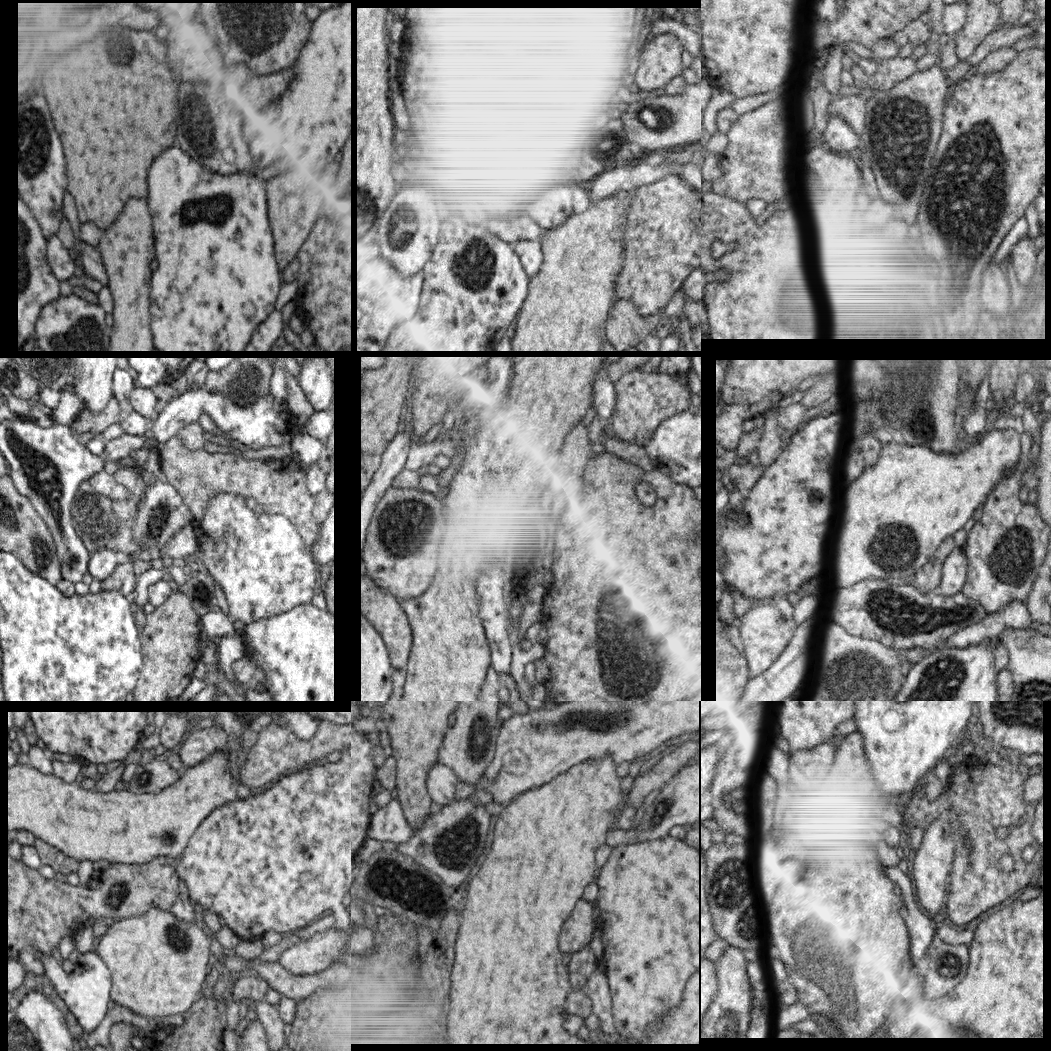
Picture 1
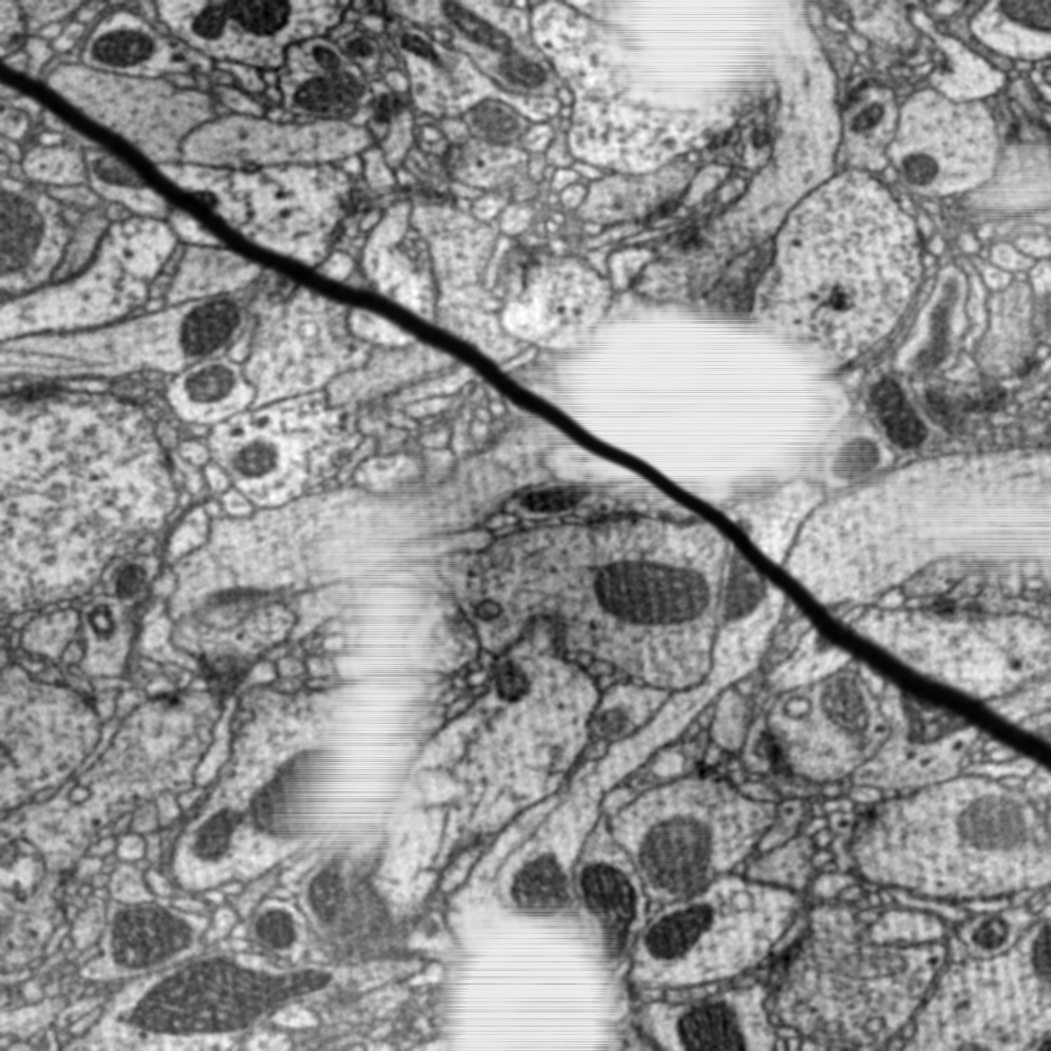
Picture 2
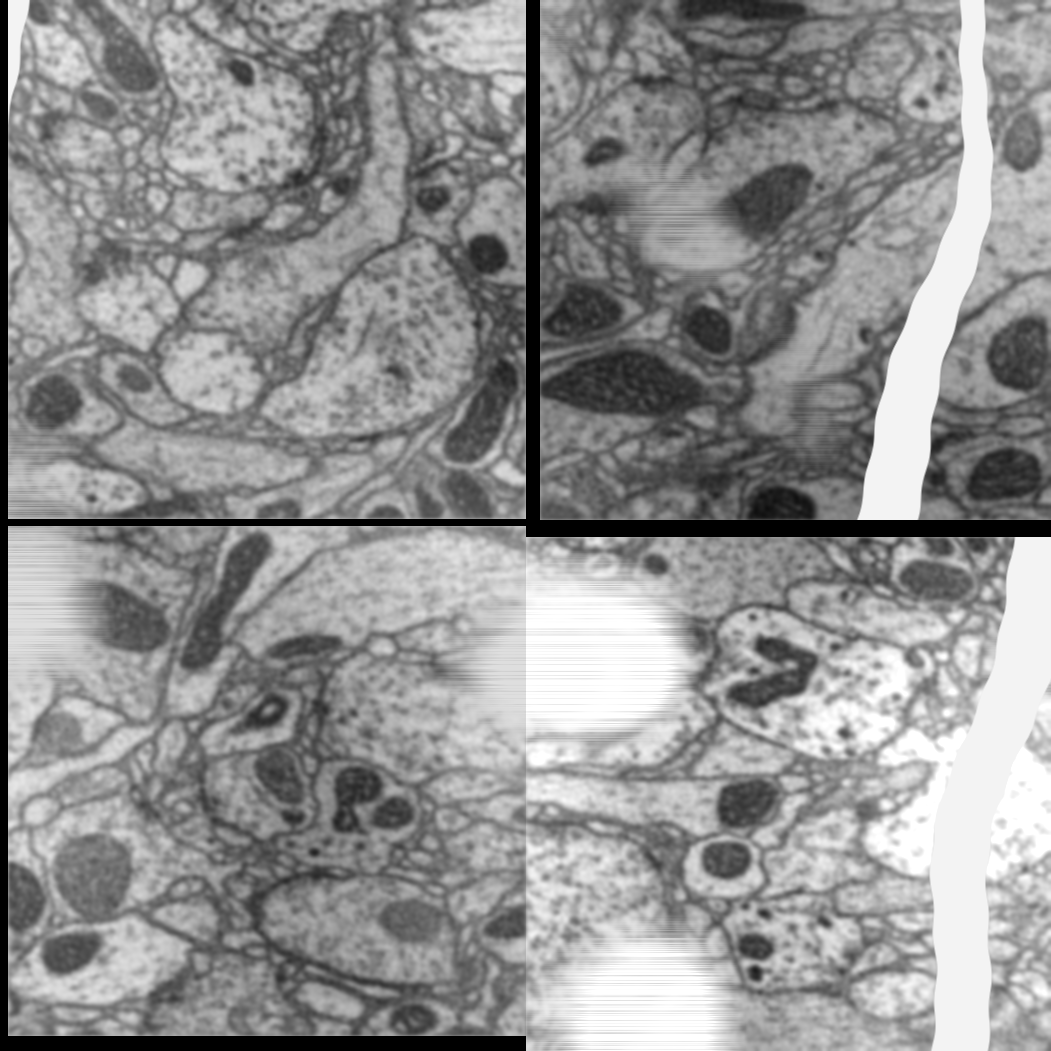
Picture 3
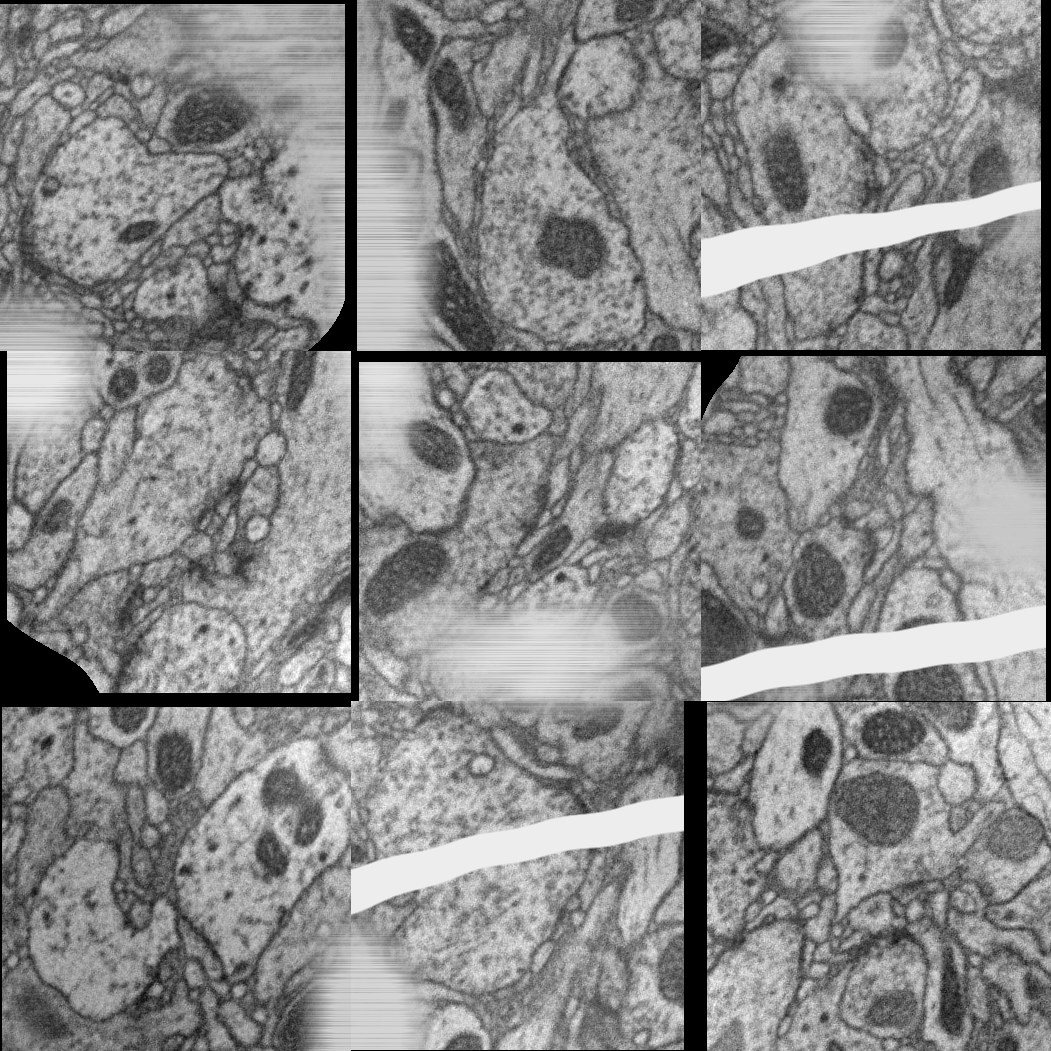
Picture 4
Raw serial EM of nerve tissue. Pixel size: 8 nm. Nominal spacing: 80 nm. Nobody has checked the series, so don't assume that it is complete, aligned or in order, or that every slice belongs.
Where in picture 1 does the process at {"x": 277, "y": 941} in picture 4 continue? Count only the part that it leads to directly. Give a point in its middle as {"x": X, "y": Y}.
{"x": 128, "y": 249}

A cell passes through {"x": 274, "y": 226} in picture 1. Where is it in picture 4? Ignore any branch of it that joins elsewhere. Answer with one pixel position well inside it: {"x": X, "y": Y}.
{"x": 227, "y": 751}

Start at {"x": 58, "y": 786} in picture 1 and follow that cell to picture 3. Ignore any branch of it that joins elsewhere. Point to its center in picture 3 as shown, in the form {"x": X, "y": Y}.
{"x": 257, "y": 295}

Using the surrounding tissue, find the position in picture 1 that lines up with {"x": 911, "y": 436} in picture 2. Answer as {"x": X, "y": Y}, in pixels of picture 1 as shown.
{"x": 436, "y": 903}

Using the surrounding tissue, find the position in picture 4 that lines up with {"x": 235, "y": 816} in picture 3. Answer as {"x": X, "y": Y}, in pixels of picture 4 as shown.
{"x": 874, "y": 955}

